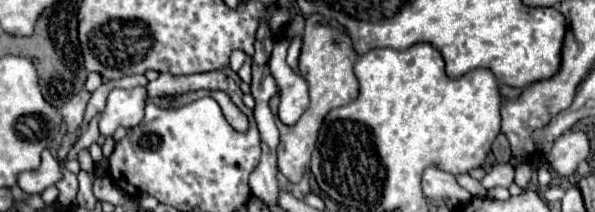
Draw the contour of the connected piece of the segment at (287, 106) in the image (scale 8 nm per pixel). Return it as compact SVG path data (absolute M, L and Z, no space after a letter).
M290 38L276 42L270 60L270 70L280 86L278 116L284 124L294 124L302 116L306 106L309 106L309 95L306 81L286 64L288 46L290 46Z

